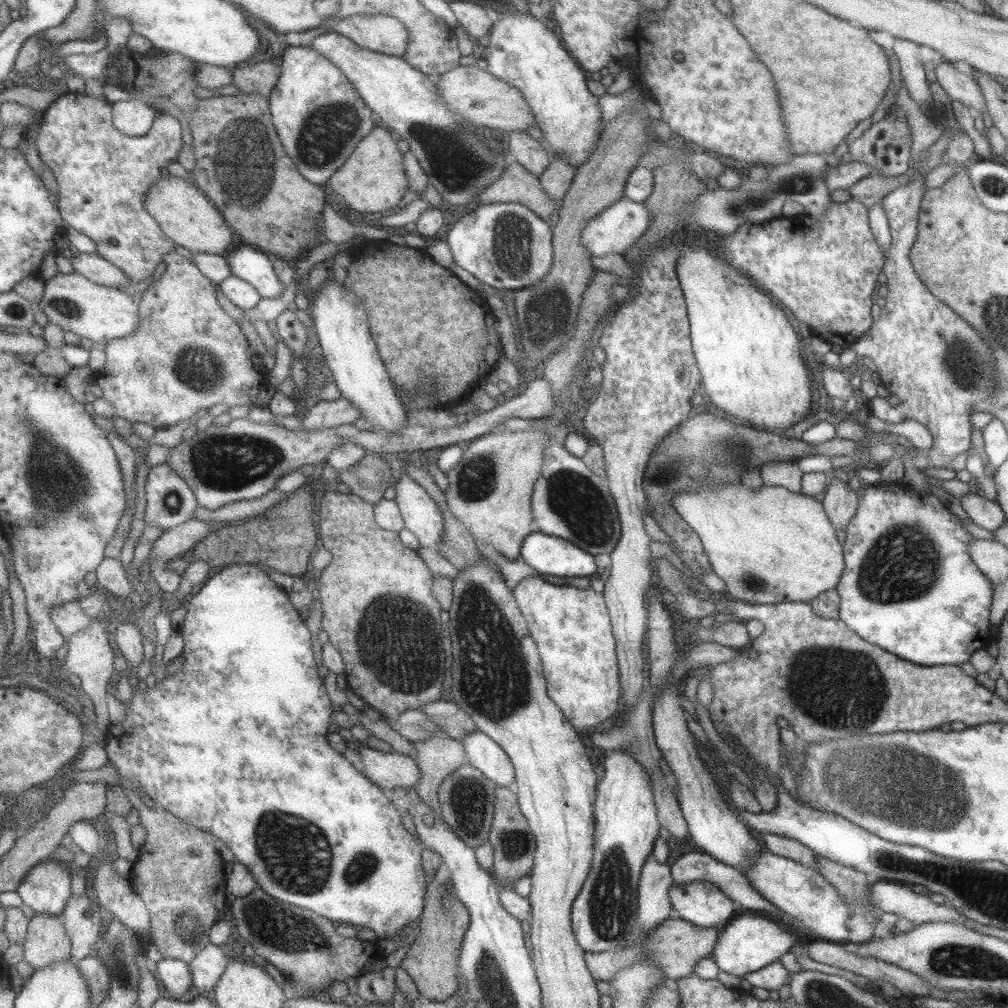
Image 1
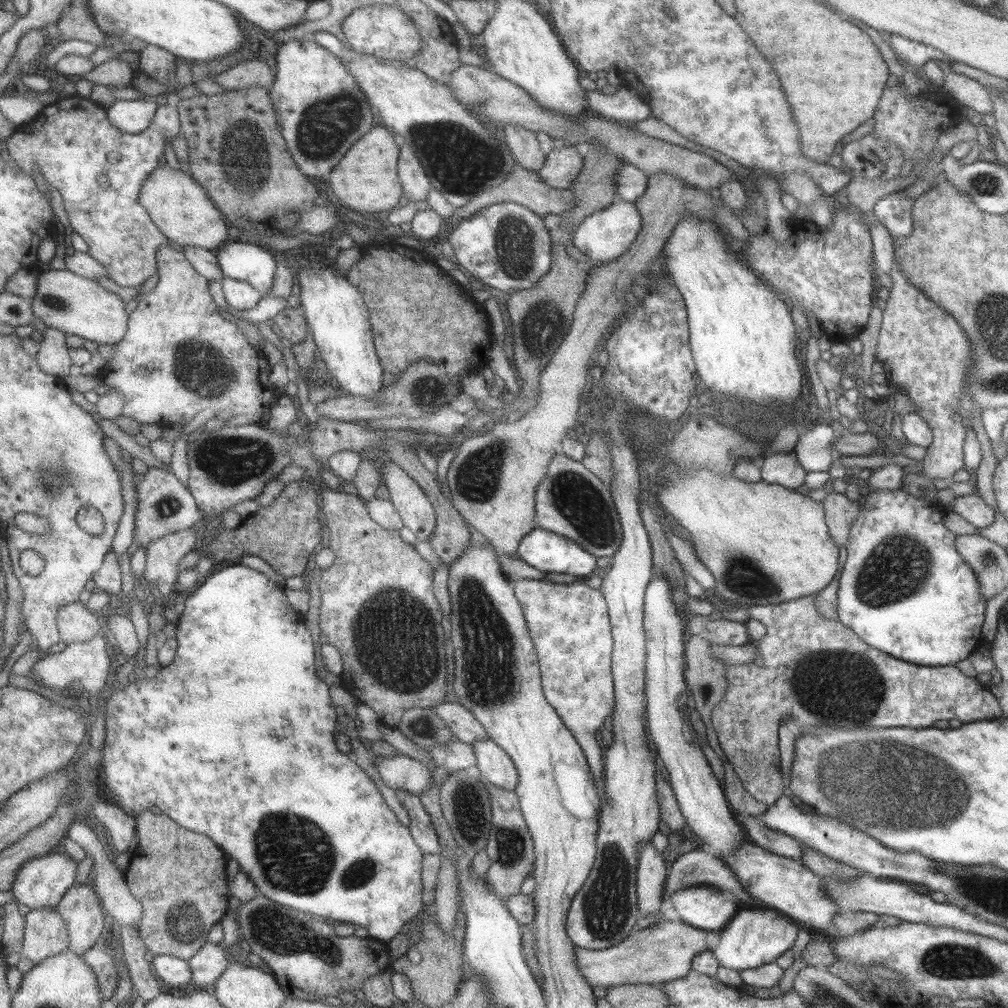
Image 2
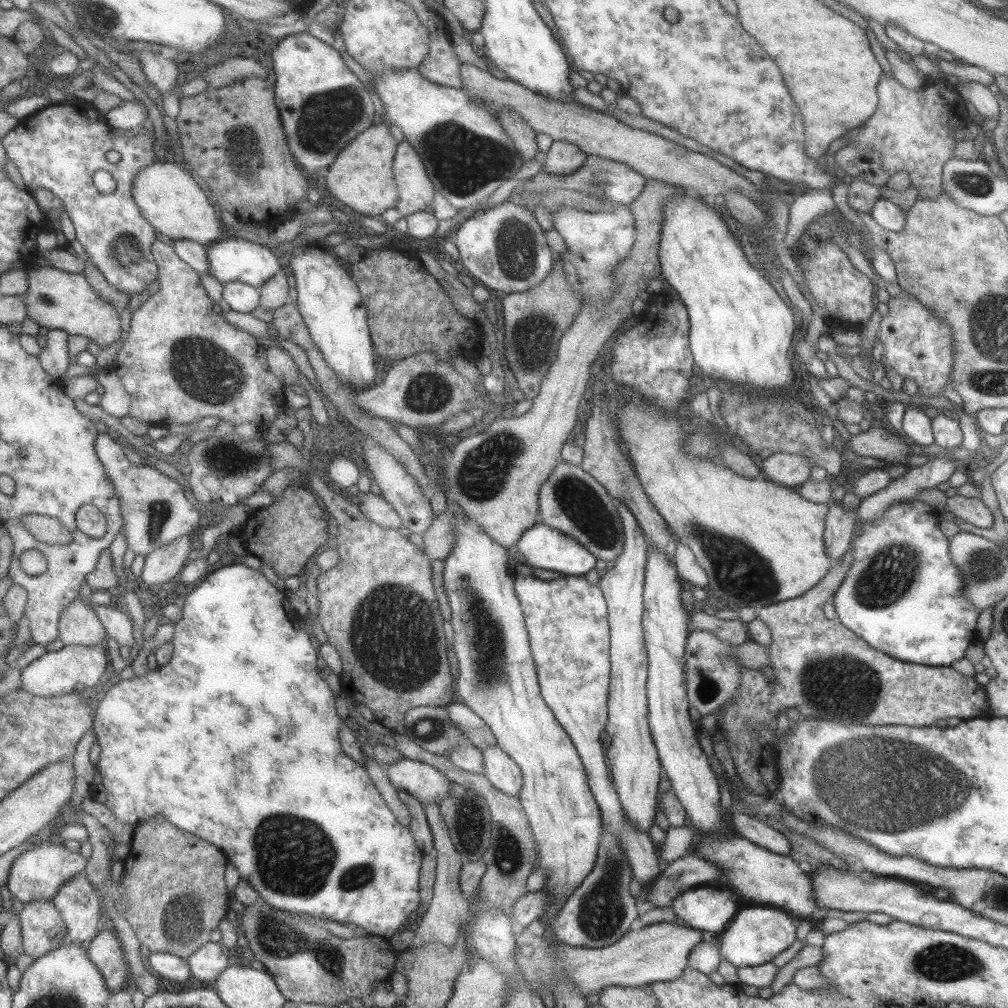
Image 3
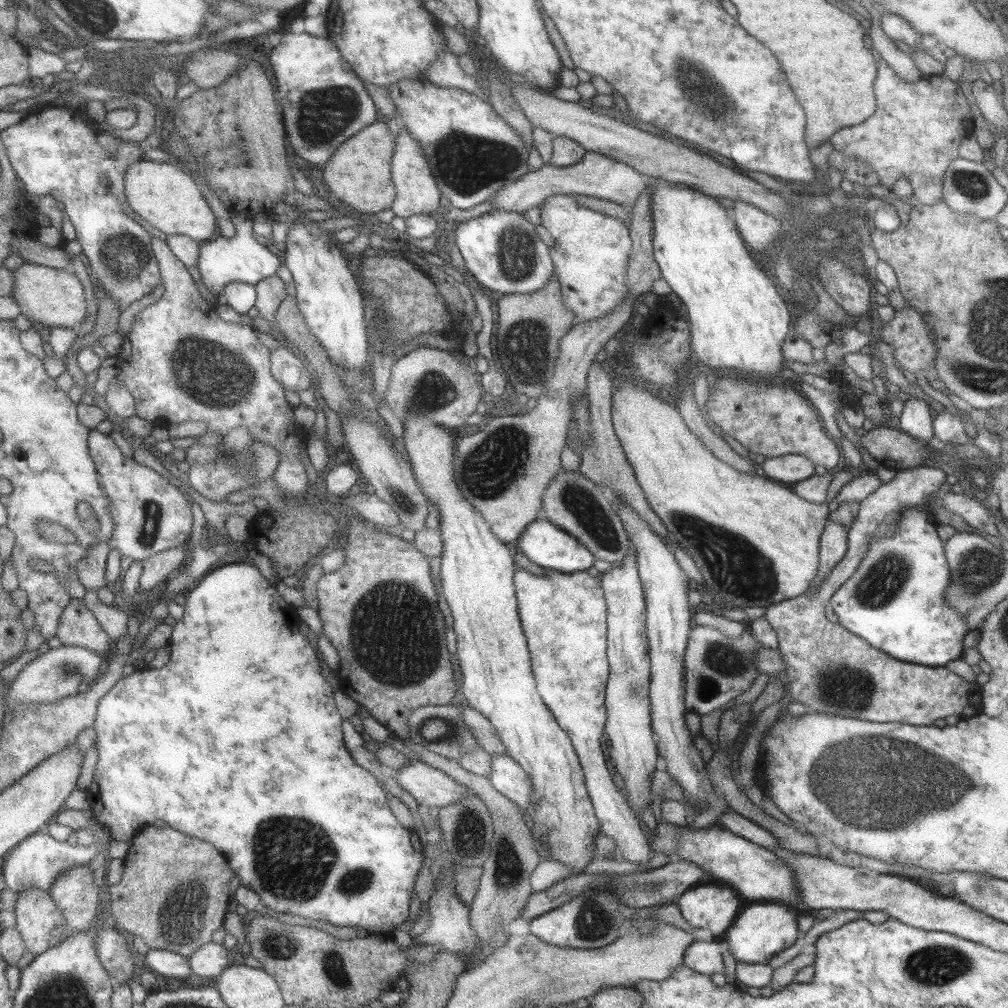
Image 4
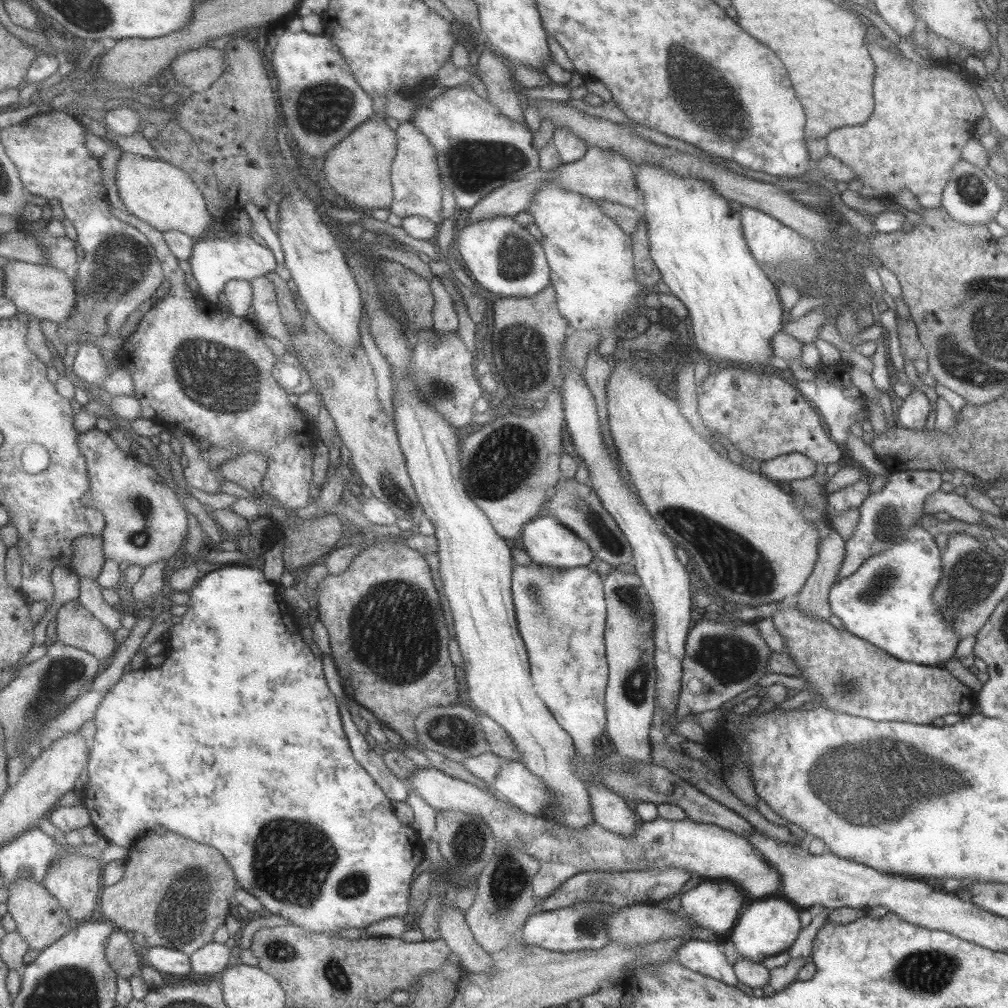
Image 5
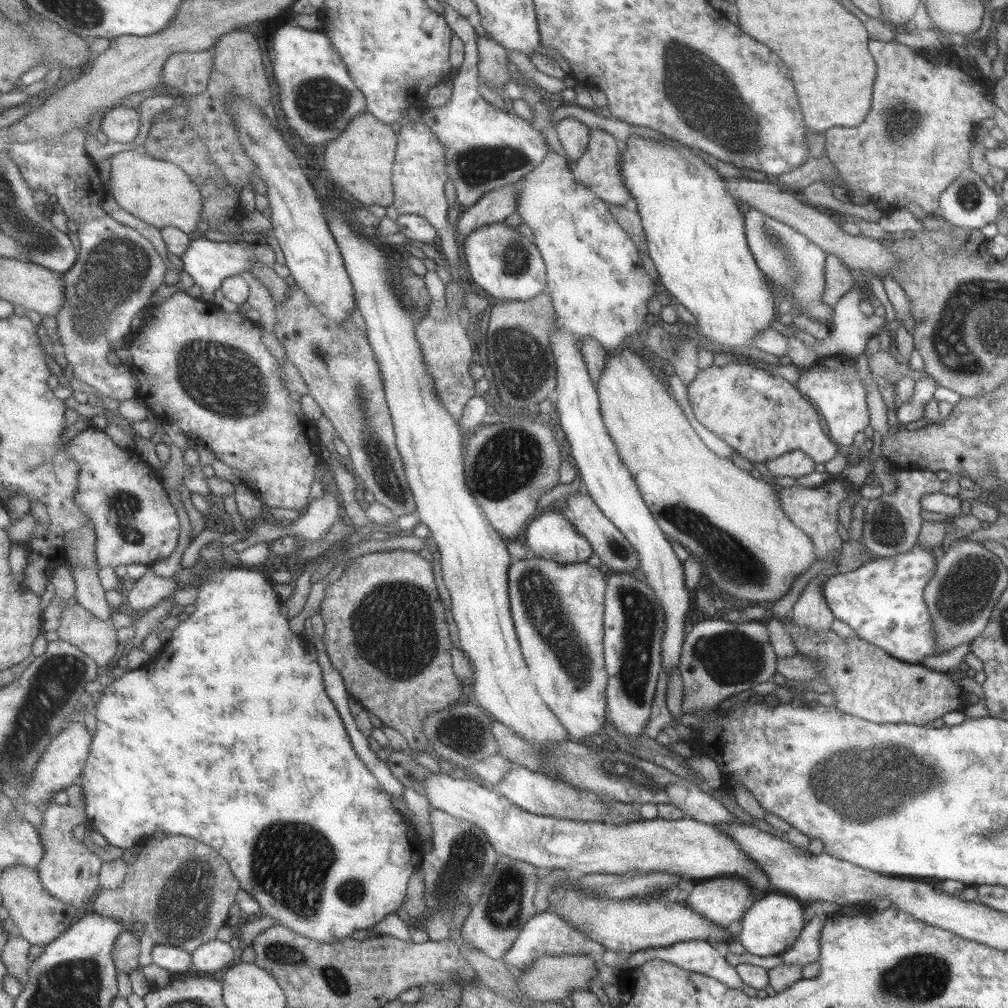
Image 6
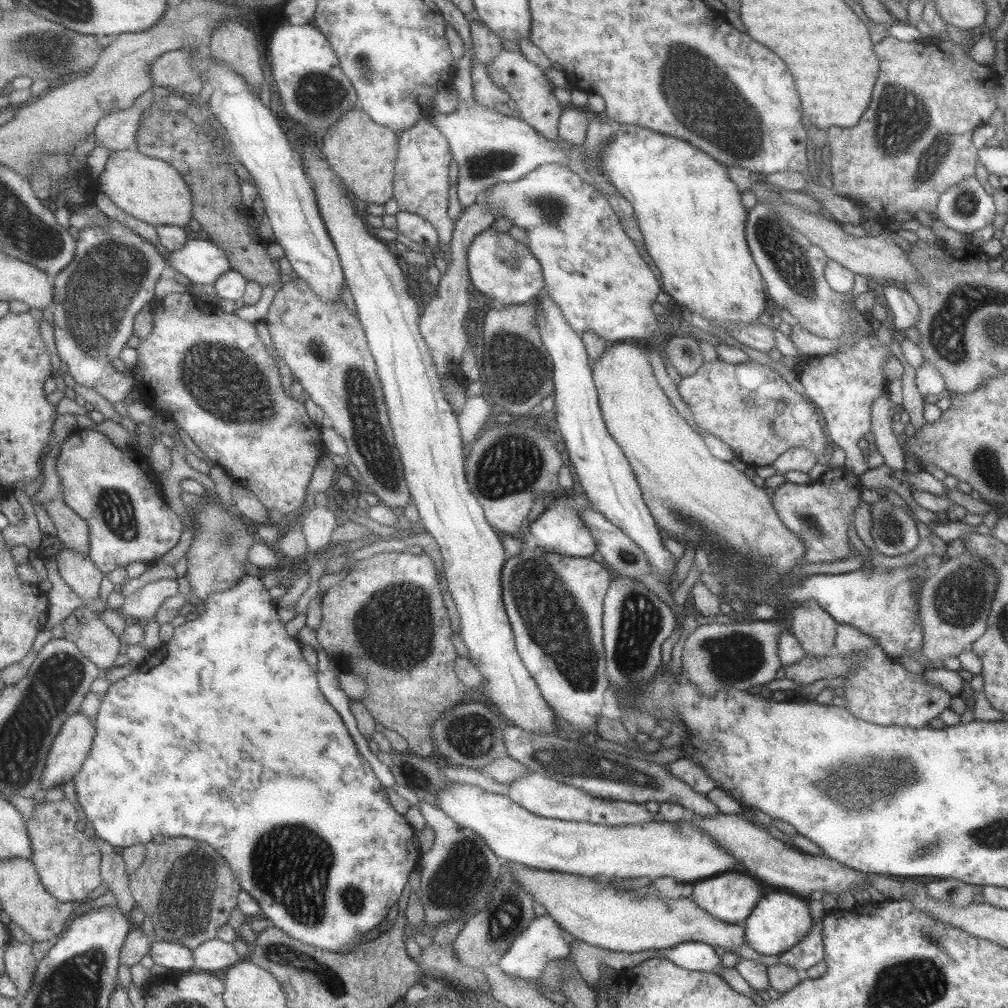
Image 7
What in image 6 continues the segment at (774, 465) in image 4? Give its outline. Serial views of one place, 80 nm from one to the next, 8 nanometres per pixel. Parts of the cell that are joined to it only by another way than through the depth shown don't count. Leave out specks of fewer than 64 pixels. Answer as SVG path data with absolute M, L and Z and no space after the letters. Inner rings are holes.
M792 450L764 463L768 477L792 477L806 476L815 471L811 457L803 451Z

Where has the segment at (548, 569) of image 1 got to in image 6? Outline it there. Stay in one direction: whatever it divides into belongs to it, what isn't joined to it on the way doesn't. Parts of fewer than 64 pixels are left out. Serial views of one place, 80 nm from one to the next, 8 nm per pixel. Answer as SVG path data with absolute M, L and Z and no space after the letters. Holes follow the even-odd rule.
M545 512L535 515L524 527L520 541L527 546L533 556L562 563L583 562L593 554L589 542L577 532L561 512Z

